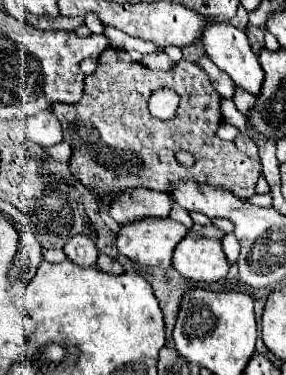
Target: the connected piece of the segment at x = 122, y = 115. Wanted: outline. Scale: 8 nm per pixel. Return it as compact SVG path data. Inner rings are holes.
M109 46L99 56L97 70L85 78L83 98L77 104L53 104L53 114L63 126L63 138L73 146L69 170L73 170L73 176L79 178L79 182L83 182L83 186L89 188L89 192L97 198L119 194L123 190L131 190L137 186L171 194L177 182L187 182L187 180L193 180L201 186L223 188L239 198L251 198L255 194L255 182L261 174L261 166L243 152L239 152L235 142L227 142L215 136L217 126L223 122L223 116L219 112L219 94L209 82L209 76L195 62L179 60L173 72L151 70L141 62L133 62L125 50ZM159 88L171 88L175 92L183 92L177 114L169 120L159 120L149 112L149 98ZM177 150L191 152L195 156L195 166L189 170L181 168L175 162Z

